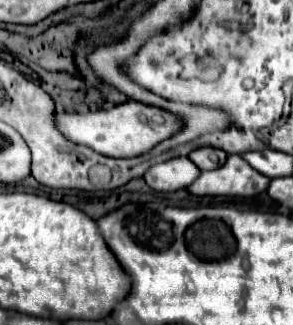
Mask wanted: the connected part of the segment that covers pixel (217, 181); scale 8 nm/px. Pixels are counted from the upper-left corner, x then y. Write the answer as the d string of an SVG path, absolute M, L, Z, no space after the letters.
M229 155L227 163L215 171L203 171L189 187L197 197L255 197L267 191L271 179L257 173L243 157Z

